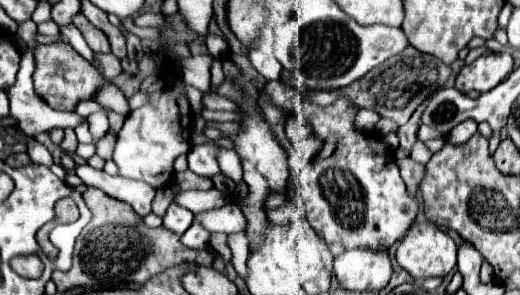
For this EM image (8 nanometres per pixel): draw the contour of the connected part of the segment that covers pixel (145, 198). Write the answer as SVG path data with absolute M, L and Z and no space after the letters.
M88 164L78 166L76 174L84 180L84 184L98 188L104 194L130 204L136 210L136 214L140 214L142 218L152 212L152 200L154 200L156 190L148 186L146 182L124 178L124 176L110 176L108 172L96 170Z

